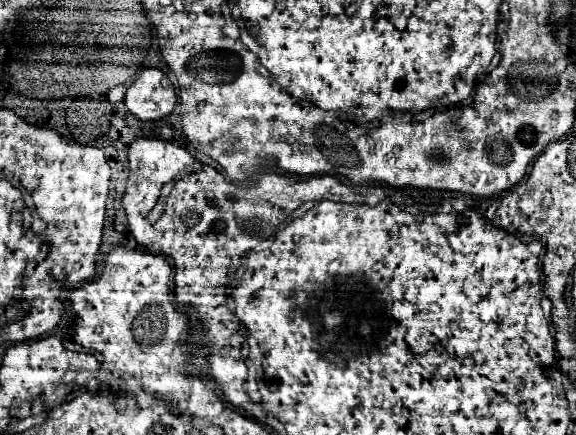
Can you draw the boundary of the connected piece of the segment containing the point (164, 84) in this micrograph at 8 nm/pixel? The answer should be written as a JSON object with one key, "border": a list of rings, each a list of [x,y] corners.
{"border":[[[145,68],[125,94],[127,110],[139,120],[161,120],[173,112],[175,104],[175,88],[159,68]]]}

